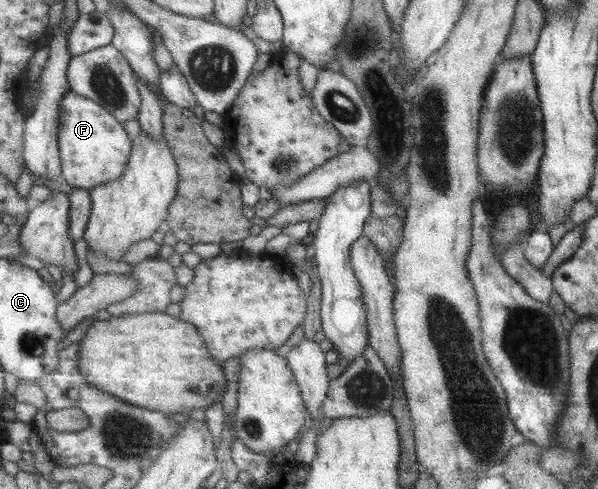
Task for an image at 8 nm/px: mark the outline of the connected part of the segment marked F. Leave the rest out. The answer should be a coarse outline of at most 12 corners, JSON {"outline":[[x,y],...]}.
{"outline":[[60,102],[64,176],[93,193],[128,172],[134,142],[100,102]]}

